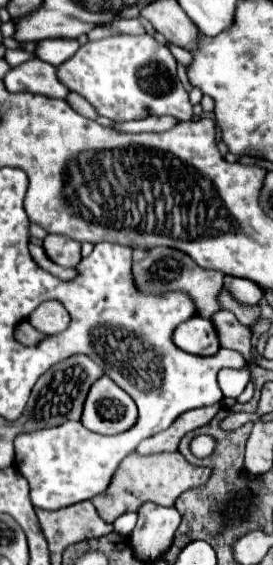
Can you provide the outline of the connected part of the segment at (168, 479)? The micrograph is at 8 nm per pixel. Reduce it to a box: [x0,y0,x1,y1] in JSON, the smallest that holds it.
[92,451,210,523]

